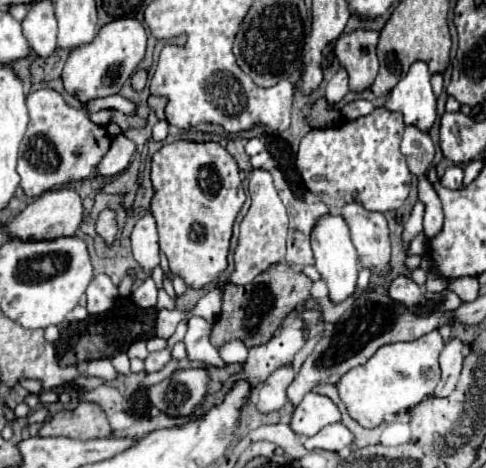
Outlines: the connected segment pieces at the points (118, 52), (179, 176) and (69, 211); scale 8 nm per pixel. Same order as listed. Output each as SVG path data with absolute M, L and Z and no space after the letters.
M121 18L109 22L99 30L99 34L91 44L83 44L69 54L61 74L63 88L71 96L75 96L81 104L87 104L95 98L107 98L117 94L125 84L125 80L135 72L137 64L143 60L145 46L147 34L141 22L137 22L135 18Z
M173 142L163 146L151 162L151 180L155 188L155 196L151 200L151 214L155 216L159 230L159 246L161 252L169 260L169 268L175 276L183 278L189 288L201 290L207 284L215 282L221 272L227 268L229 242L233 234L233 222L245 204L245 190L241 184L241 174L235 158L221 148L217 142Z
M53 190L53 192L45 192L39 200L31 202L19 216L15 216L13 222L5 224L3 230L7 238L19 238L27 242L57 240L63 236L73 236L81 224L81 218L83 218L83 206L79 194L73 190Z

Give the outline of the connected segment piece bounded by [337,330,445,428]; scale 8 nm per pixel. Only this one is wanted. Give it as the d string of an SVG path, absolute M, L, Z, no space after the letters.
M433 330L433 332L421 336L421 338L413 340L413 342L395 342L395 344L381 346L365 364L349 370L337 382L337 388L339 388L341 400L347 404L347 410L351 414L351 418L355 418L365 428L377 428L385 420L385 414L397 414L399 410L413 408L423 398L433 396L433 390L435 390L435 386L439 382L439 376L441 376L441 370L439 370L439 354L441 354L443 346L445 346L445 342L443 342L441 334L437 330Z

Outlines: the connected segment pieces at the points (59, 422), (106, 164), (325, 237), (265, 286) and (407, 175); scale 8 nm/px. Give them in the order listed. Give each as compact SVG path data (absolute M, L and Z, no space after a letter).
M79 402L75 410L63 410L43 424L39 436L67 436L77 440L107 438L111 434L107 416L99 404Z
M109 124L107 132L109 132L109 136L115 138L115 142L111 144L109 152L103 154L101 162L95 166L95 172L103 178L113 178L127 170L131 156L135 152L135 144L121 134L121 128L117 124Z
M335 214L323 216L311 234L311 244L313 244L313 254L315 254L315 268L329 288L329 300L333 304L339 304L339 302L347 300L349 296L353 296L359 268L357 268L355 246L349 238L349 230L347 230L347 224L343 222L343 218L335 216Z
M287 264L271 266L269 270L259 274L251 284L245 284L245 286L227 284L225 292L223 292L221 314L219 314L217 322L213 324L211 344L215 348L221 348L223 344L227 344L231 340L241 340L247 348L253 348L253 346L269 342L273 338L273 334L281 328L287 314L293 312L295 308L303 306L309 300L311 284L313 282L305 274L295 272Z
M375 108L371 114L357 118L353 122L339 124L327 130L311 130L301 140L301 146L297 152L297 168L301 172L305 186L309 188L309 192L319 196L331 208L339 208L347 202L357 202L377 212L401 208L401 204L409 196L409 186L411 186L411 172L407 168L405 156L399 152L403 128L405 126L403 126L401 114L389 112L385 108Z

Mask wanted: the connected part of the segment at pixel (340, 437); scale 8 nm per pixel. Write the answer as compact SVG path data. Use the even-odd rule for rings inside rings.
M341 422L325 426L319 434L315 434L313 438L305 438L303 444L307 450L333 450L333 452L341 452L345 448L349 448L353 444L355 436L351 434L351 430L347 426L343 426Z

